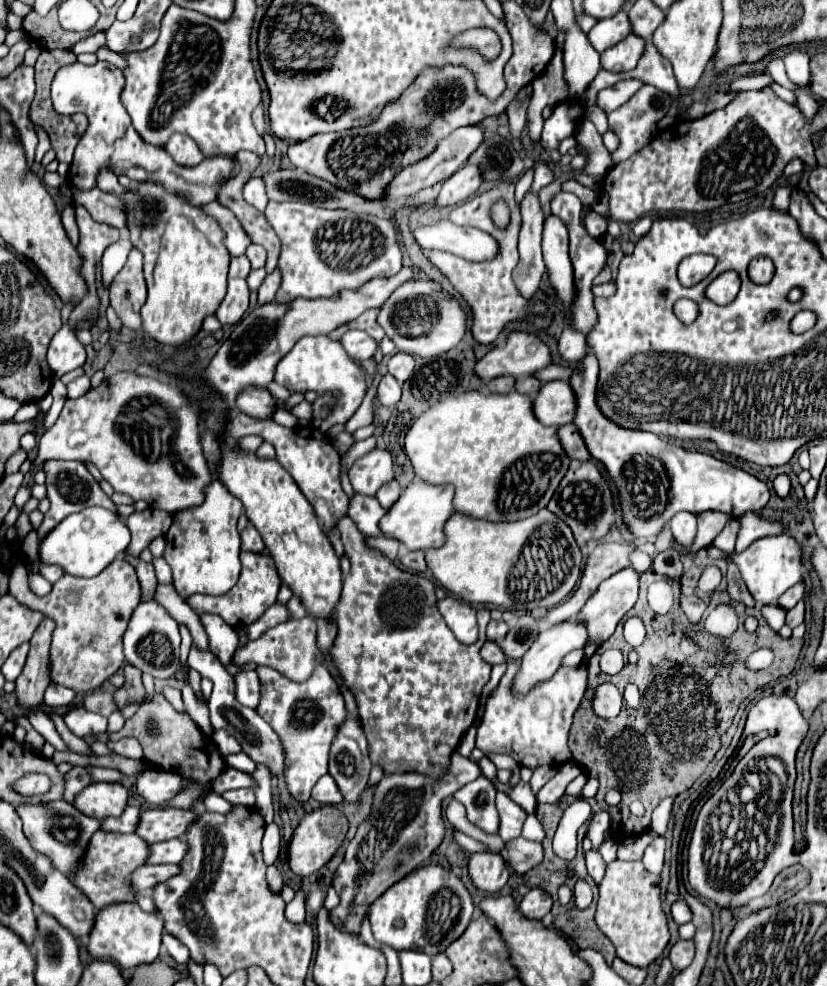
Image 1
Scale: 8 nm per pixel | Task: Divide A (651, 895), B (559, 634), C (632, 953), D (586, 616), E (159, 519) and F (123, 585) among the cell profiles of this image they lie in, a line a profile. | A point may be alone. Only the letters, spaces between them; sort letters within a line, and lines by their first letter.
A C
B
D
E
F

